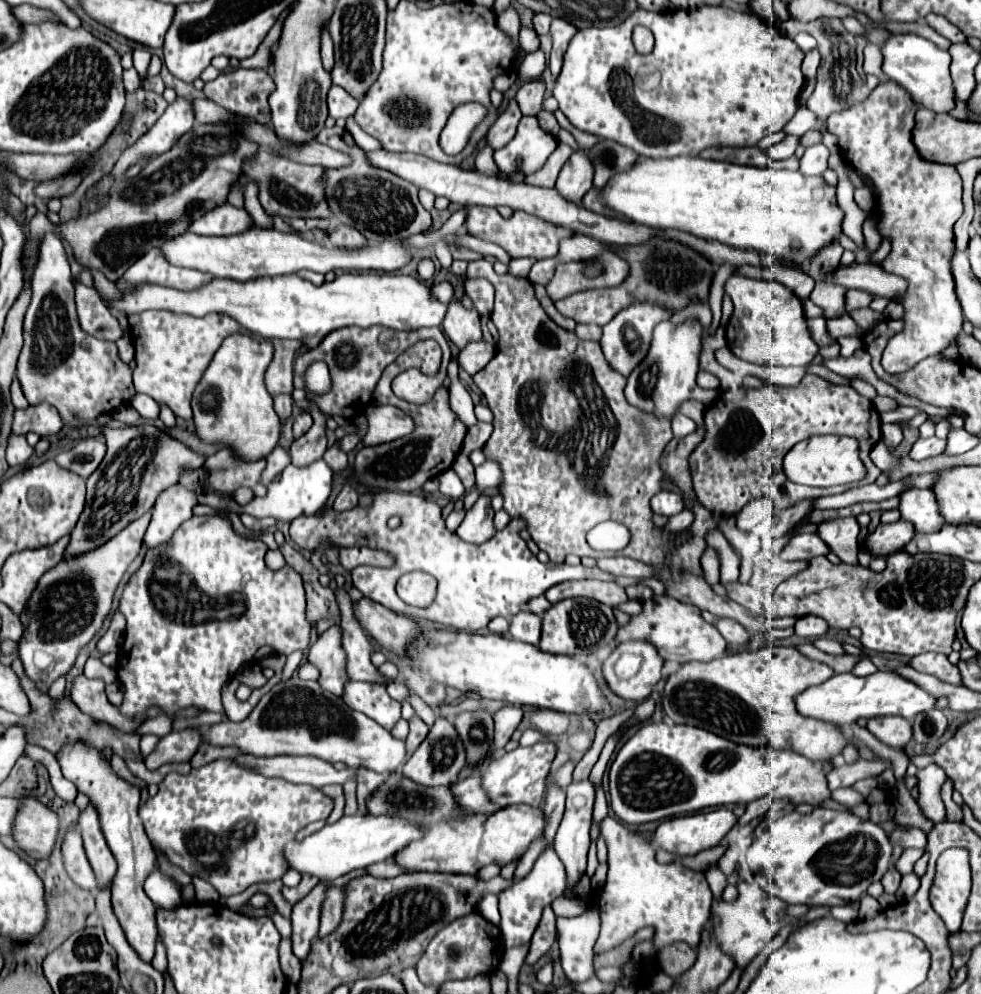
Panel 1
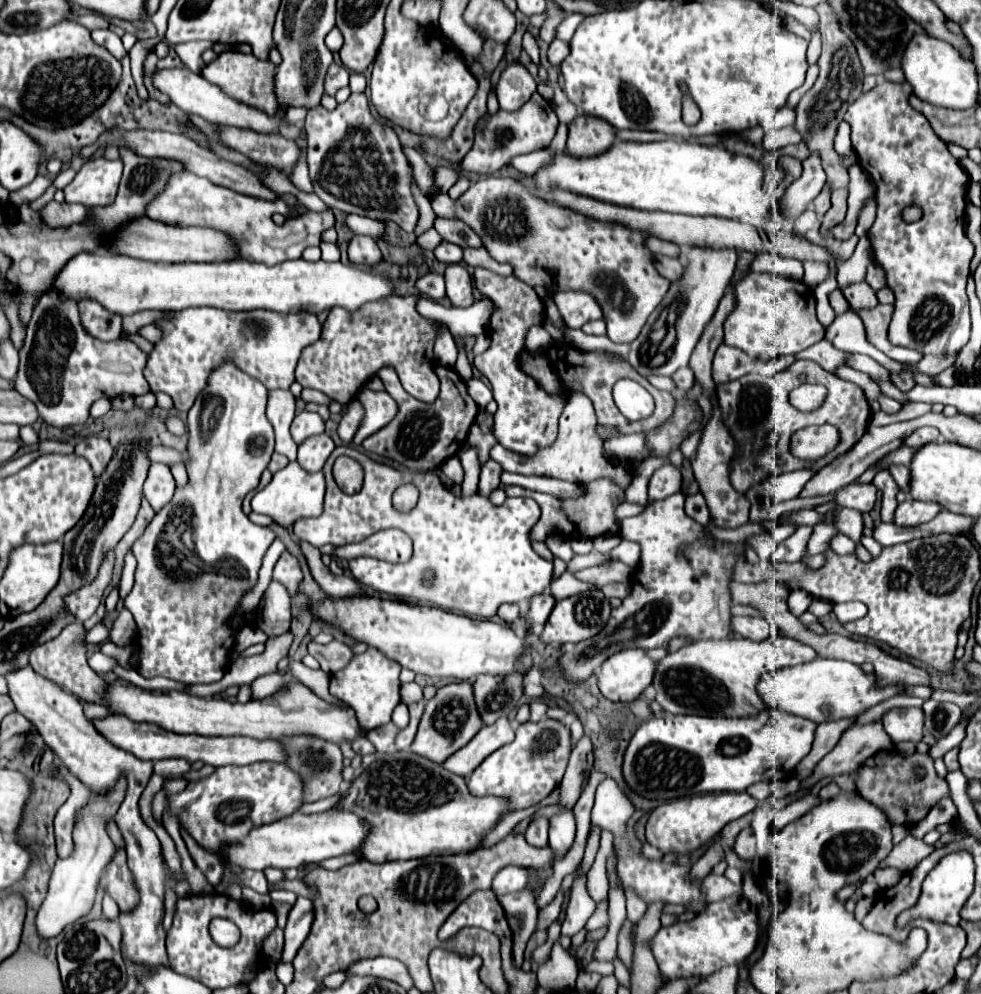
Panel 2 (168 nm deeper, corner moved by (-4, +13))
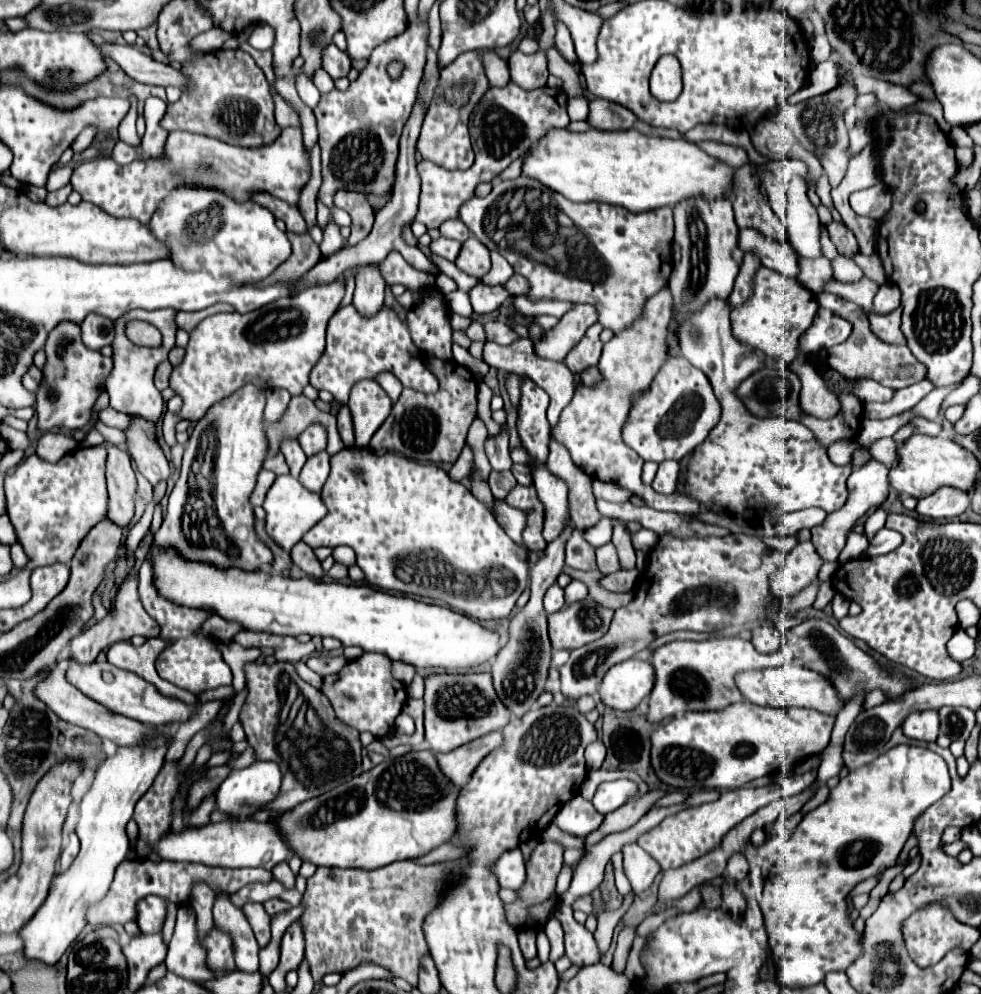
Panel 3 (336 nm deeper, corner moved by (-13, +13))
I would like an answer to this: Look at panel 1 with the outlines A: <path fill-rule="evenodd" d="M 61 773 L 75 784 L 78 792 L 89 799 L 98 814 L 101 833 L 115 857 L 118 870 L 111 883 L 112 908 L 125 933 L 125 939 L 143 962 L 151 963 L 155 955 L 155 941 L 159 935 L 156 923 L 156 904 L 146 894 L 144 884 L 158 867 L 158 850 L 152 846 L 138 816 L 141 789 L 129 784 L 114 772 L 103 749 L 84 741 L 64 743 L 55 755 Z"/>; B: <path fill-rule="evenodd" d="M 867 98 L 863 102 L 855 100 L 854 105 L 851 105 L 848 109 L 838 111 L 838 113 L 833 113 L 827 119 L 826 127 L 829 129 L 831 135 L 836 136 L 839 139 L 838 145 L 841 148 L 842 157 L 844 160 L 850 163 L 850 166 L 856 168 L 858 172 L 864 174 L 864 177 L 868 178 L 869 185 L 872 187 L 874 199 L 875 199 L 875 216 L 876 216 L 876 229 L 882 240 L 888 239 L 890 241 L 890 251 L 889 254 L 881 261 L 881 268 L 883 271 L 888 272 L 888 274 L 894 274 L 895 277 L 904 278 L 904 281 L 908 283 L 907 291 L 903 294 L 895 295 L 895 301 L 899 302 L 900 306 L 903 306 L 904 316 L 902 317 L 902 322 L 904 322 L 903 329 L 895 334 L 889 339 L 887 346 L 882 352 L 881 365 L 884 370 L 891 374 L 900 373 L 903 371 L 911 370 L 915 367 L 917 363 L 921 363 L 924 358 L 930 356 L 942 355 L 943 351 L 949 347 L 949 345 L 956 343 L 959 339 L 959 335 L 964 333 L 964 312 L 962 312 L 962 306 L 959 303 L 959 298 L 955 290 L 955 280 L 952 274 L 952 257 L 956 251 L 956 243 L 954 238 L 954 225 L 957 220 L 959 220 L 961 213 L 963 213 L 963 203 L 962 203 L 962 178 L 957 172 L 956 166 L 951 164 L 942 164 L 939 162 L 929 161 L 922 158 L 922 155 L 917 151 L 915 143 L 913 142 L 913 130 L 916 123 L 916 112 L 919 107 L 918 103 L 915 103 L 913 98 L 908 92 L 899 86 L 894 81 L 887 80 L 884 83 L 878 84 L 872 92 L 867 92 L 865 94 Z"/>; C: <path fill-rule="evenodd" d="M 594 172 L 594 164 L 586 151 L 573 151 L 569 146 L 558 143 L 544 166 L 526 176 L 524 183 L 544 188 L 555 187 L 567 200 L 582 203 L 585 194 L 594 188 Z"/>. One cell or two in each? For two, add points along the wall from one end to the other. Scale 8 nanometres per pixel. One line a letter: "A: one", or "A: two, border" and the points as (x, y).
A: one
B: one
C: two, border (574, 151), (558, 172), (558, 176), (554, 181), (555, 186)

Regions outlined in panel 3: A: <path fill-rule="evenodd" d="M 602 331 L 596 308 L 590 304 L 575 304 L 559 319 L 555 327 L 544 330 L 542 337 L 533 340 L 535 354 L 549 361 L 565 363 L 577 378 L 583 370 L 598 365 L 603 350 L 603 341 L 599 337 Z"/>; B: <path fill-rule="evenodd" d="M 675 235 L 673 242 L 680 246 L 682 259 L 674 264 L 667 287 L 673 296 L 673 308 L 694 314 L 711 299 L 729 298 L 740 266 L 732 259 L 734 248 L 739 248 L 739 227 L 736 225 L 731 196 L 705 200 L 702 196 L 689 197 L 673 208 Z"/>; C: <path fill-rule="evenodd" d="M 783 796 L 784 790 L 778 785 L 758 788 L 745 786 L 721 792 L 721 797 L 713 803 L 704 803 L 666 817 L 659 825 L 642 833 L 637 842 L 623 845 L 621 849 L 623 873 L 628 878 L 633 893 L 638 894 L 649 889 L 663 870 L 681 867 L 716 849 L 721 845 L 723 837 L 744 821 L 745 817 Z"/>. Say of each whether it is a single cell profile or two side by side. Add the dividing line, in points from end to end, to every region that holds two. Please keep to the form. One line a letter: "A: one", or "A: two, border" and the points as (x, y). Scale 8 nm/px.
A: two, border (597, 322), (594, 322), (583, 333), (581, 338), (565, 354), (563, 361)
B: one
C: two, border (637, 842), (650, 855), (662, 870)

